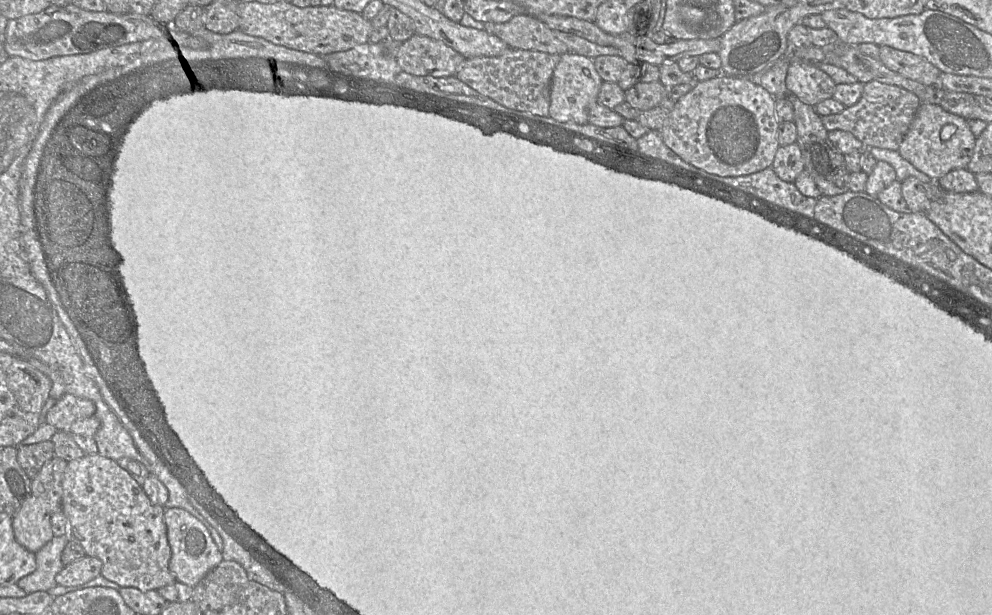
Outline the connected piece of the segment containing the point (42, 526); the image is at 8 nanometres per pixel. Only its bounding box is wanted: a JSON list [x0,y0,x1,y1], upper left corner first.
[12,495,54,553]

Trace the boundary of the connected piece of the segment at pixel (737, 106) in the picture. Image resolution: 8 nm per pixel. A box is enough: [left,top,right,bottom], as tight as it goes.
[660,75,779,176]

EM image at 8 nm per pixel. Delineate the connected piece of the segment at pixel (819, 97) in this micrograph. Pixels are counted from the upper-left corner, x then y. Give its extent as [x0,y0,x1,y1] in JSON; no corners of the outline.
[785,57,836,108]

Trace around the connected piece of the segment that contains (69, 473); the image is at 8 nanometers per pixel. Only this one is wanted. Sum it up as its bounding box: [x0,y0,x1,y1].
[61,453,176,591]

